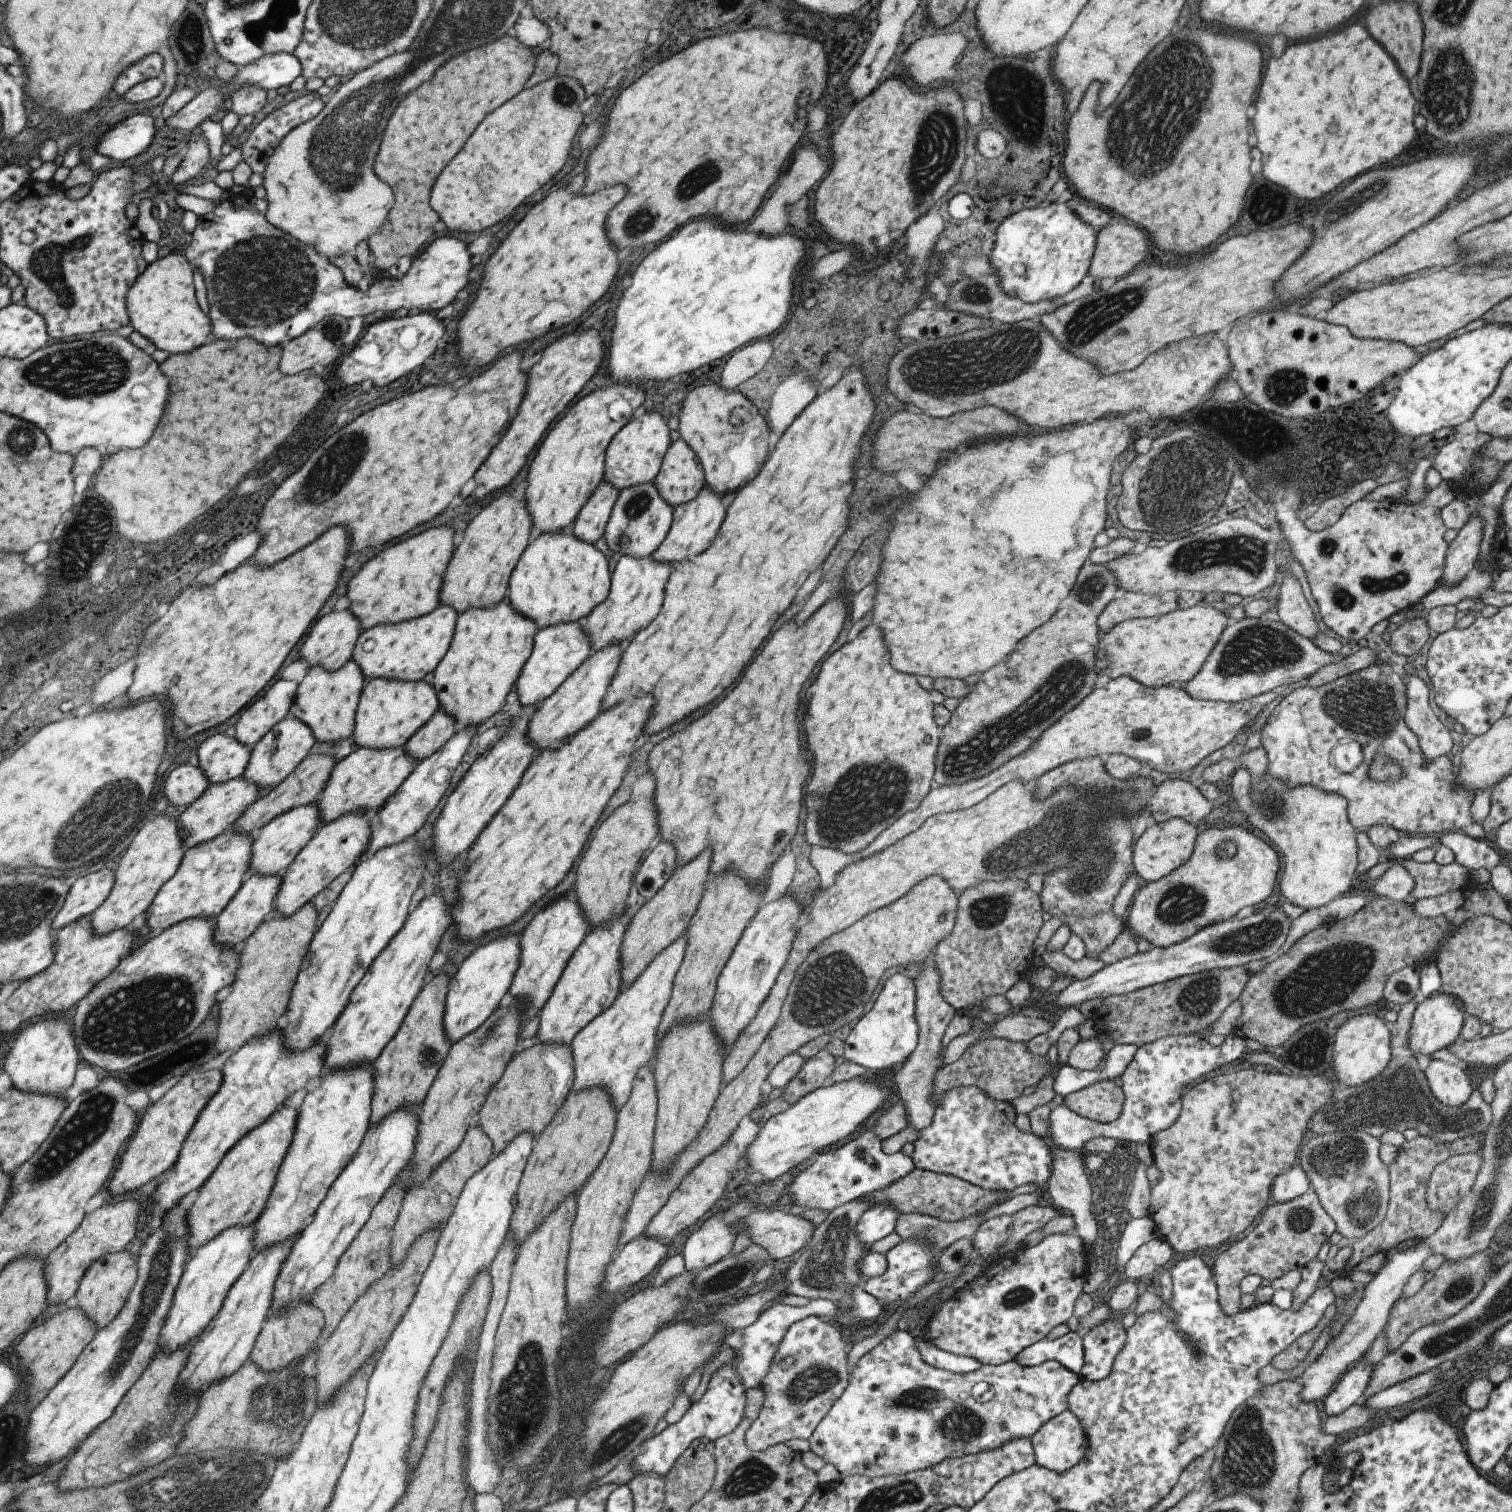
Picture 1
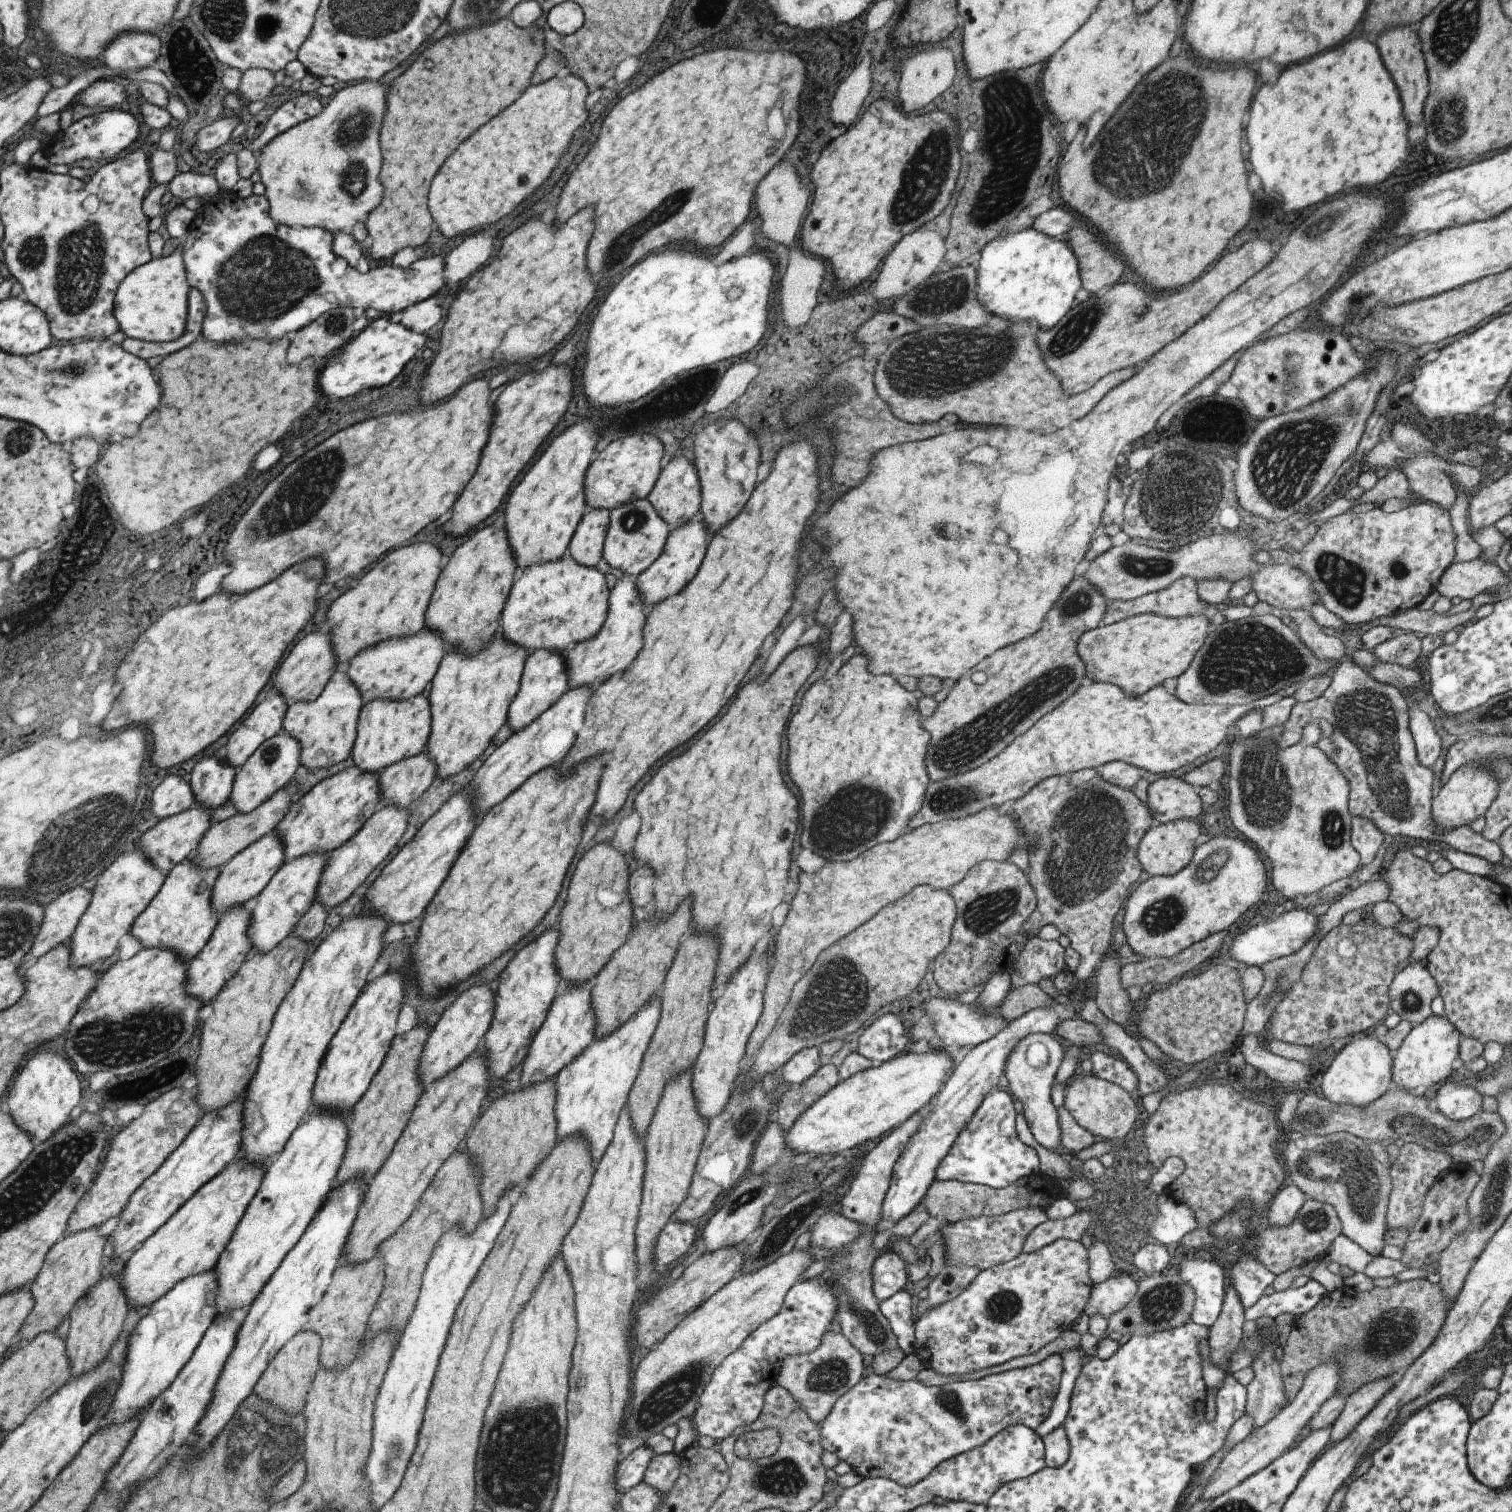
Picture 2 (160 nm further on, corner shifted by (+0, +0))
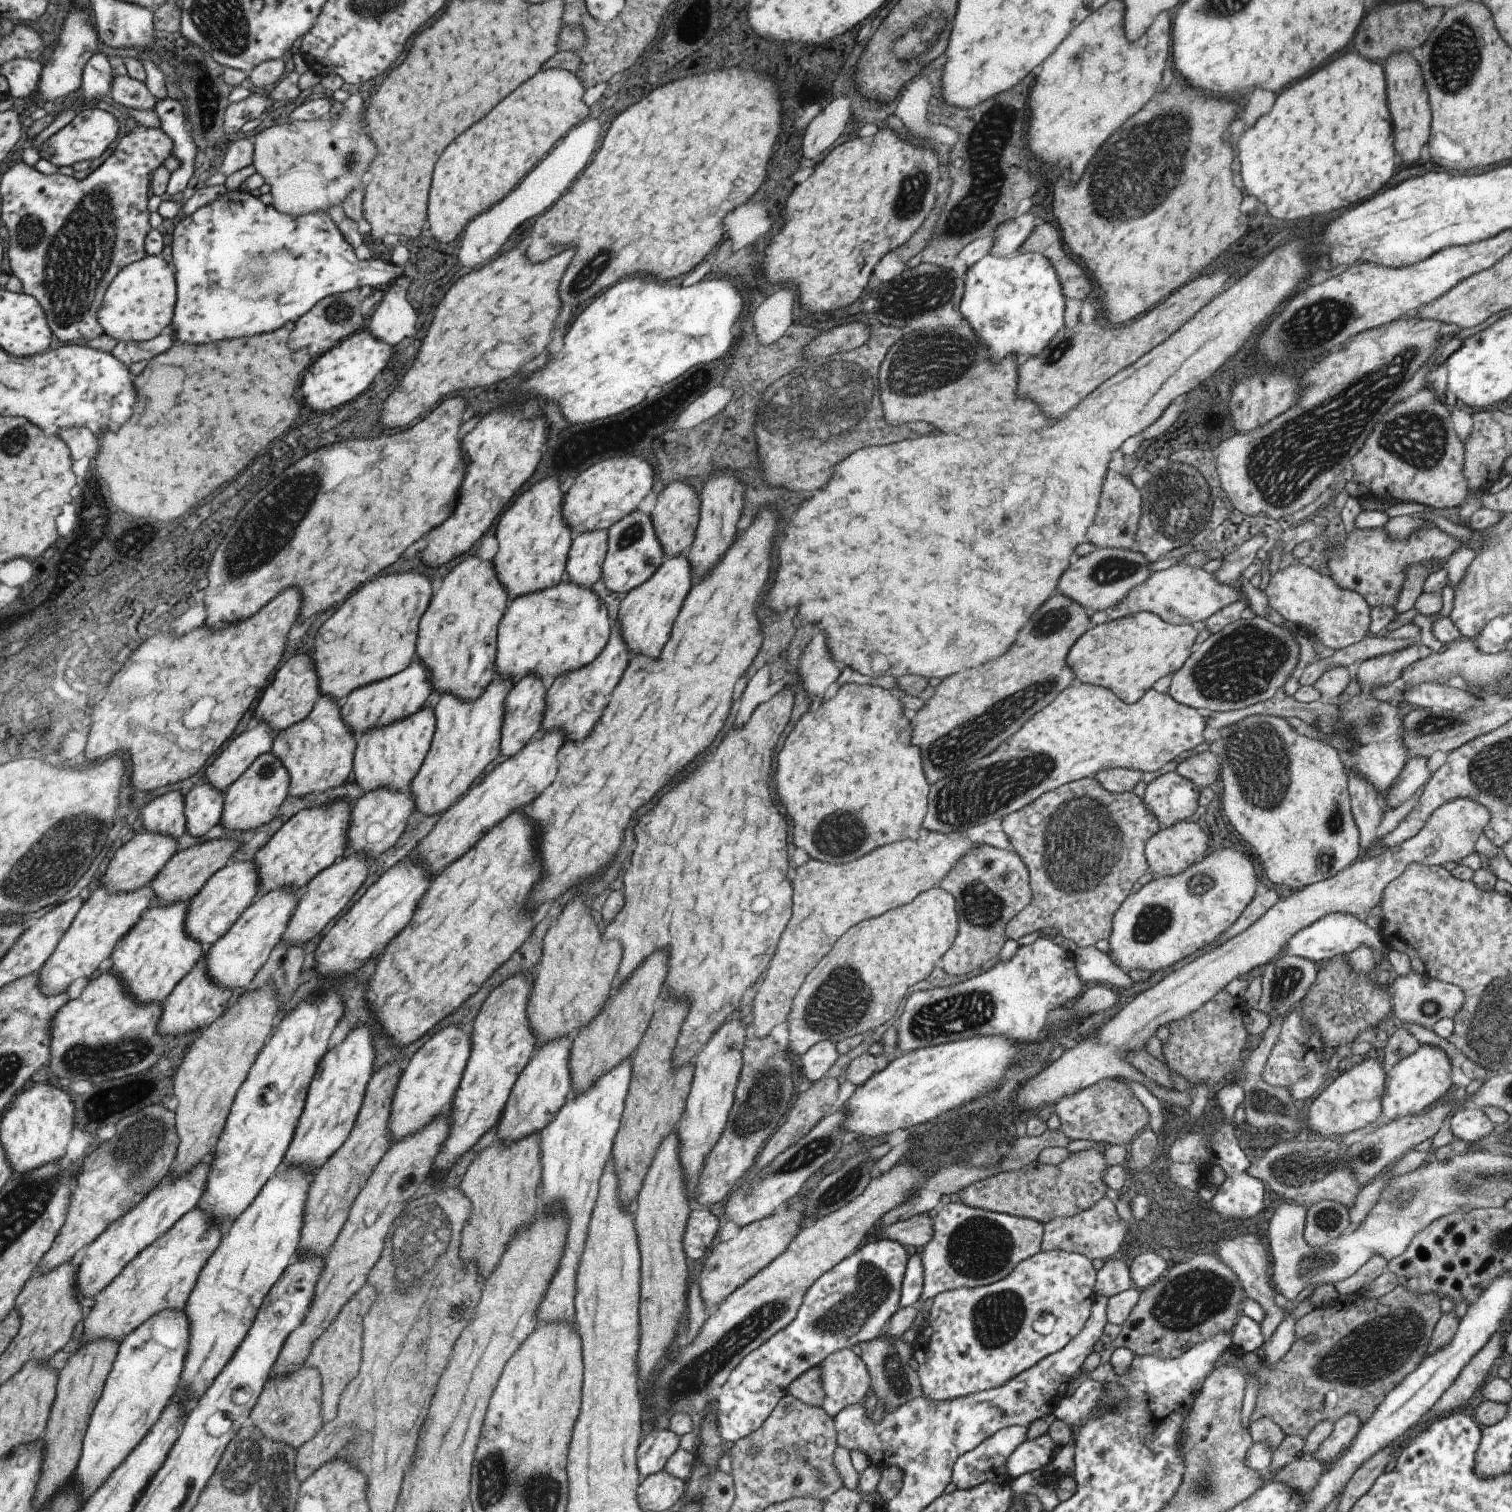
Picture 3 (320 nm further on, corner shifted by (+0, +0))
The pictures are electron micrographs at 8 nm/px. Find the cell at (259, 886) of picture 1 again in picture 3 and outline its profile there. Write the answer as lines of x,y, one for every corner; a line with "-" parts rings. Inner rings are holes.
211,945
204,946
204,954
197,966
181,980
176,990
165,1000
164,1017
161,1018
161,1026
157,1028
163,1036
179,1037
181,1034
191,1034
195,1030
200,1031
205,1026
211,1026
217,1018
221,1018
228,1010
227,1004
231,1000
231,988
221,988
215,980
213,974
209,974
209,960
207,952
211,950

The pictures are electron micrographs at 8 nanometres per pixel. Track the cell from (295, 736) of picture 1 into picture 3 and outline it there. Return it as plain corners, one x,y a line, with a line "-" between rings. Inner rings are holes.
272,751
261,755
247,772
225,791
221,824
234,834
250,835
255,828
269,824
279,814
291,788
292,775
289,774
285,762
281,762
281,758
277,758
277,754

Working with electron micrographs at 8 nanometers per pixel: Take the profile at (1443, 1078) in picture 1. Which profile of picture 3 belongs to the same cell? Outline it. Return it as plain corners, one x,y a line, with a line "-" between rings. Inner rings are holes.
1460,1108
1452,1114
1449,1125
1452,1134
1457,1136
1459,1140
1467,1140
1467,1142
1485,1138
1494,1126
1480,1109
1472,1111
1468,1108

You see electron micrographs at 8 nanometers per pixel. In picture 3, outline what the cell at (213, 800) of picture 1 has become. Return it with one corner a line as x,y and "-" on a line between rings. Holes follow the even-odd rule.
146,830
141,834
136,834
114,854
101,876
100,886
109,886
111,892
133,892
133,890
140,890
150,885
157,878
157,874
165,870
169,860
177,854
177,843
179,843
179,838
159,834
159,832

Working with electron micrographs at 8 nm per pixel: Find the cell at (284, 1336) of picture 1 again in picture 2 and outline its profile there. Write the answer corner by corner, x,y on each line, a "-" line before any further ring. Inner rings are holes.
305,1330
296,1336
289,1345
277,1352
264,1377
256,1385
254,1394
265,1403
270,1403
277,1410
295,1412
301,1414
306,1411
308,1402
309,1386
316,1379
317,1370
320,1369
320,1336
315,1332

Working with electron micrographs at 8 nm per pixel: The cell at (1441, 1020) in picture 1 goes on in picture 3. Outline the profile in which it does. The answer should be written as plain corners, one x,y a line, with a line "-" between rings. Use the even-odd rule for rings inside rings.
1418,1044
1413,1054
1407,1054
1395,1066
1386,1069
1380,1114
1393,1121
1407,1114
1419,1114
1421,1110
1429,1109
1429,1106
1433,1106
1449,1090
1453,1069
1454,1066
1443,1050

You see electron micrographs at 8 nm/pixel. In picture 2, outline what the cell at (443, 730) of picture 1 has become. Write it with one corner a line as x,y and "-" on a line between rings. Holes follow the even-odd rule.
425,749
416,756
403,758
382,769
377,775
377,782
381,782
381,803
387,806
397,806
397,808
410,808
411,802
417,801
434,779
435,766
433,766
433,760
425,754

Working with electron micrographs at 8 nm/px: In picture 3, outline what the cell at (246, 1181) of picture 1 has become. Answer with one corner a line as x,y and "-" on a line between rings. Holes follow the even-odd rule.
195,1206
172,1230
167,1230
152,1246
133,1258
133,1262
121,1270
116,1281
99,1295
85,1317
79,1345
85,1346
97,1338
113,1338
122,1344
129,1334
155,1314
161,1313
161,1310
184,1310
205,1266
220,1249
226,1233
221,1224
213,1222
205,1208

